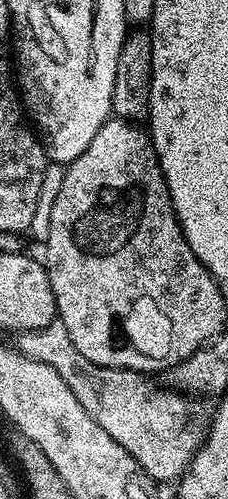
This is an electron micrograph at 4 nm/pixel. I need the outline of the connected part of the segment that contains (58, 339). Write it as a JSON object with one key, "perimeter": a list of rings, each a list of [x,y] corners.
{"perimeter":[[[57,319],[43,329],[17,334],[16,340],[18,340],[16,342],[18,352],[36,359],[40,363],[48,363],[48,367],[52,367],[56,371],[56,375],[60,375],[60,379],[64,379],[64,383],[68,383],[68,387],[72,387],[72,395],[76,395],[76,399],[80,399],[80,407],[84,407],[84,411],[88,411],[88,415],[92,415],[92,419],[96,419],[96,423],[100,423],[100,427],[104,427],[104,431],[108,431],[108,435],[112,435],[112,439],[116,439],[116,443],[120,443],[120,447],[124,447],[124,451],[128,451],[128,455],[132,455],[143,474],[151,482],[177,482],[190,468],[192,459],[198,454],[198,449],[205,441],[210,428],[211,414],[208,409],[206,413],[205,403],[207,402],[205,400],[178,392],[174,388],[163,387],[161,384],[159,384],[160,386],[153,385],[150,382],[153,380],[147,374],[134,373],[130,369],[104,367],[84,359],[84,355],[80,355],[80,351],[76,351],[72,339],[68,339],[68,331],[64,327],[64,323]]]}

